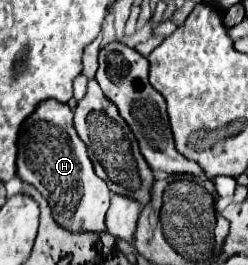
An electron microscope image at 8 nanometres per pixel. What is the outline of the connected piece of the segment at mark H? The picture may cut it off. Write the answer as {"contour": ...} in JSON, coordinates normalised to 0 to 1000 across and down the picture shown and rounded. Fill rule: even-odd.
{"contour":[[[194,374],[105,449],[73,525],[73,668],[137,698],[210,789],[218,834],[290,879],[419,879],[444,713],[379,660],[347,547],[315,517],[274,396]]]}

